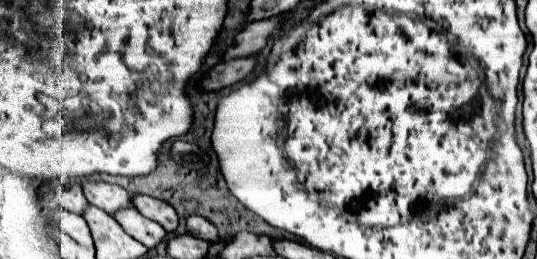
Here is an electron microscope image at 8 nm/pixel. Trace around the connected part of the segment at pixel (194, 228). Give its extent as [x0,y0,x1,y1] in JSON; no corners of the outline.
[185,214,217,242]

